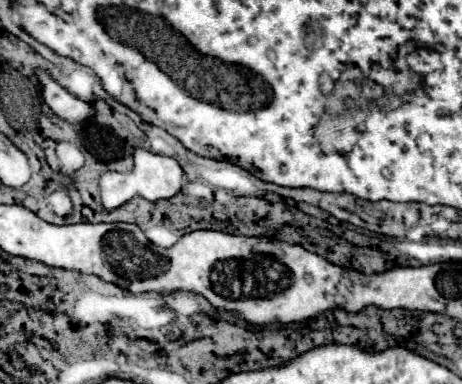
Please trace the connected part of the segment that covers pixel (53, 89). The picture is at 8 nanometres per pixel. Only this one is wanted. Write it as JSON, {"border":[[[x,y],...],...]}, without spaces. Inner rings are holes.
{"border":[[[38,70],[38,78],[42,82],[42,94],[44,94],[44,100],[48,100],[48,106],[64,120],[76,124],[76,122],[82,122],[90,116],[94,116],[94,110],[88,102],[82,102],[78,98],[74,98],[72,94],[68,94],[56,80],[52,80],[48,76],[48,72],[44,70]]]}

